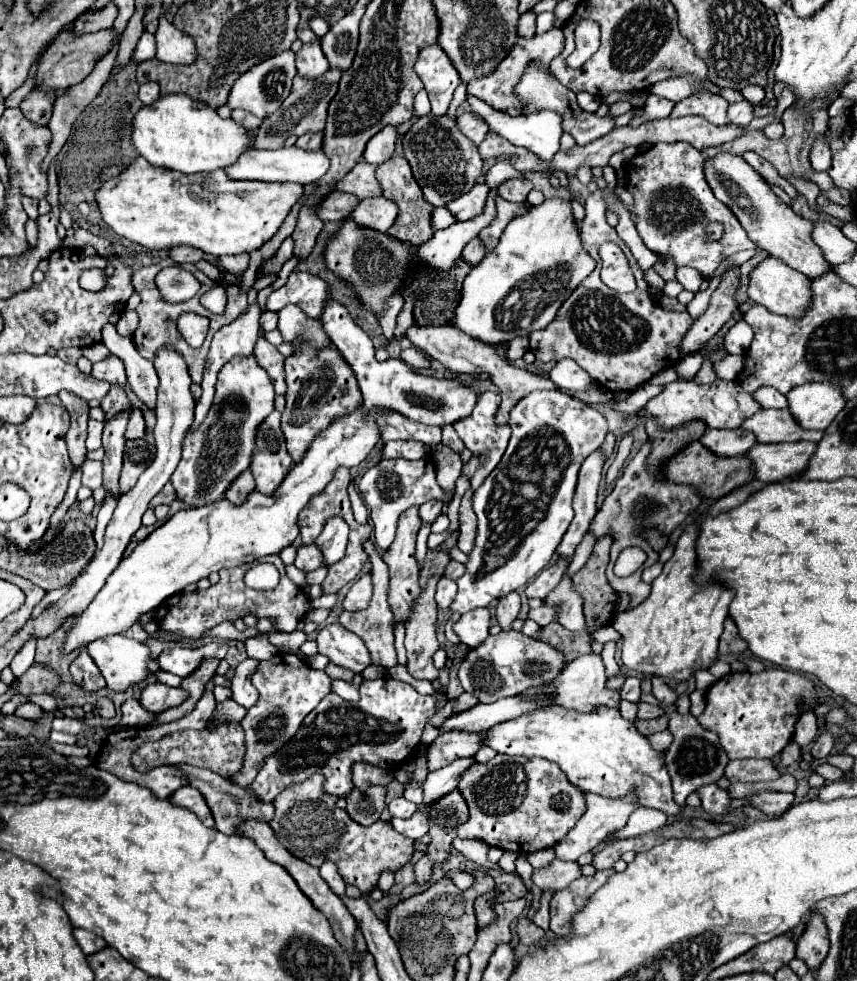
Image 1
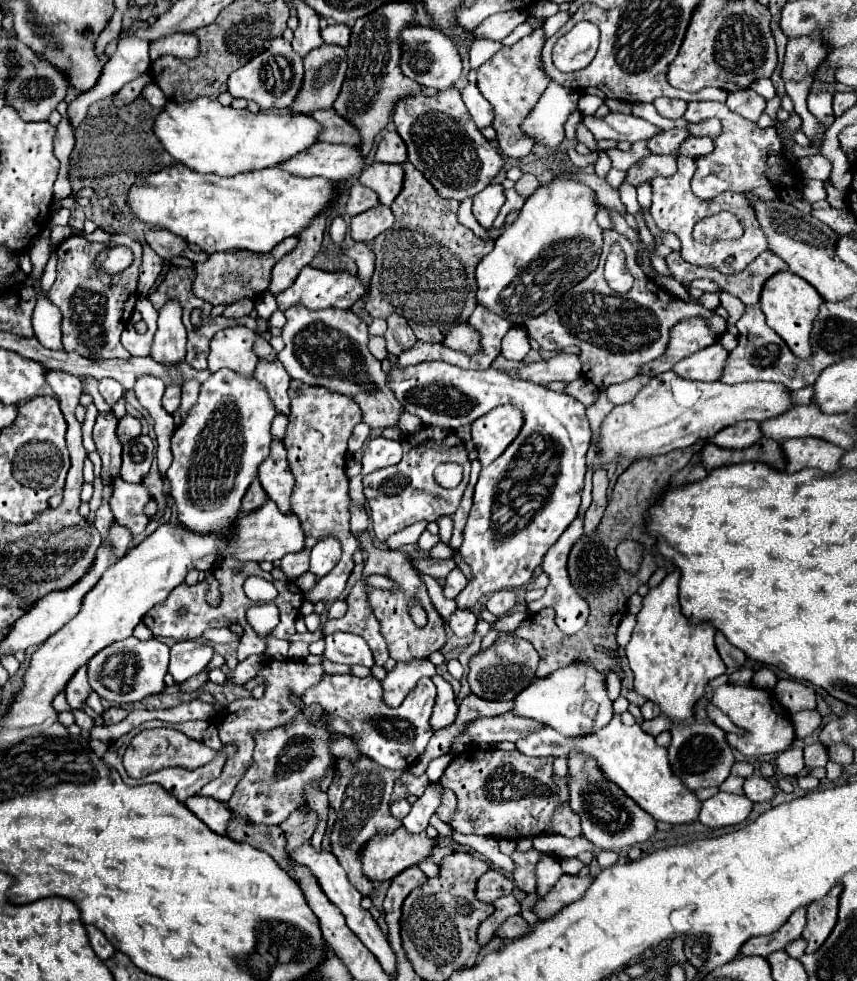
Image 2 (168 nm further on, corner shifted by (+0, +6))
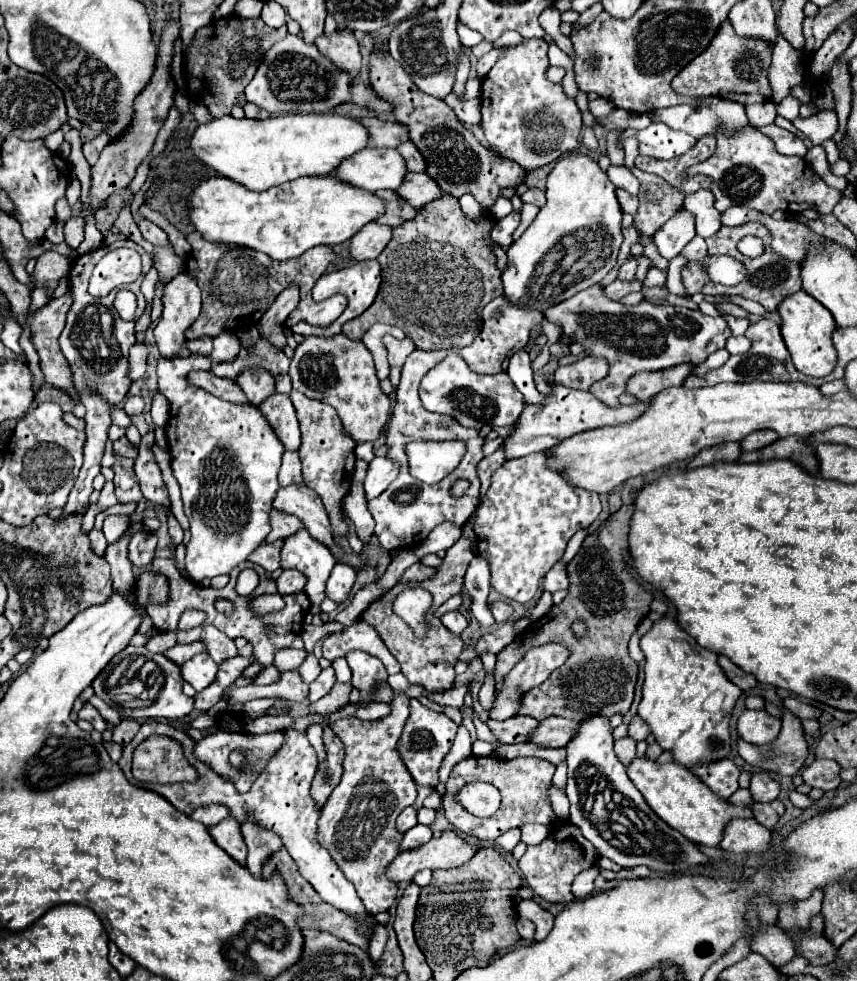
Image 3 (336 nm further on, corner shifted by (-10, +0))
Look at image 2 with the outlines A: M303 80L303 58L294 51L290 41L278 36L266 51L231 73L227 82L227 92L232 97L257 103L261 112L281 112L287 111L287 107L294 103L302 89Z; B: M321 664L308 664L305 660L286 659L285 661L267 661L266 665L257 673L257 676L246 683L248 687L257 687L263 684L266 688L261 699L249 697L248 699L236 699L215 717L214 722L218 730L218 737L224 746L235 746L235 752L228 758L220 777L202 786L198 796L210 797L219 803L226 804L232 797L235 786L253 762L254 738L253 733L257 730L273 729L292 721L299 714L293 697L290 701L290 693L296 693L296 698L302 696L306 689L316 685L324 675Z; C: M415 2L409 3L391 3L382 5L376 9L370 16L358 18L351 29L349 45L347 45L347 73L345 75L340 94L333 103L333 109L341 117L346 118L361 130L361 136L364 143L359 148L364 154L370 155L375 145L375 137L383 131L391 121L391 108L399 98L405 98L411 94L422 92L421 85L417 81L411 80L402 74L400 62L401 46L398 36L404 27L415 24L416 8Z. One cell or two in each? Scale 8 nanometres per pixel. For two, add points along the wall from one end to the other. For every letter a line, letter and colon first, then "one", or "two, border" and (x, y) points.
A: one
B: one
C: one

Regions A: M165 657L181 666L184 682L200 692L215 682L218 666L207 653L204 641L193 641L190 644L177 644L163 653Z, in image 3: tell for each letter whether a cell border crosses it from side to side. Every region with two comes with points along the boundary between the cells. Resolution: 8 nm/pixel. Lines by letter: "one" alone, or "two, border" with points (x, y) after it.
A: two, border (206, 652), (194, 654), (182, 666)

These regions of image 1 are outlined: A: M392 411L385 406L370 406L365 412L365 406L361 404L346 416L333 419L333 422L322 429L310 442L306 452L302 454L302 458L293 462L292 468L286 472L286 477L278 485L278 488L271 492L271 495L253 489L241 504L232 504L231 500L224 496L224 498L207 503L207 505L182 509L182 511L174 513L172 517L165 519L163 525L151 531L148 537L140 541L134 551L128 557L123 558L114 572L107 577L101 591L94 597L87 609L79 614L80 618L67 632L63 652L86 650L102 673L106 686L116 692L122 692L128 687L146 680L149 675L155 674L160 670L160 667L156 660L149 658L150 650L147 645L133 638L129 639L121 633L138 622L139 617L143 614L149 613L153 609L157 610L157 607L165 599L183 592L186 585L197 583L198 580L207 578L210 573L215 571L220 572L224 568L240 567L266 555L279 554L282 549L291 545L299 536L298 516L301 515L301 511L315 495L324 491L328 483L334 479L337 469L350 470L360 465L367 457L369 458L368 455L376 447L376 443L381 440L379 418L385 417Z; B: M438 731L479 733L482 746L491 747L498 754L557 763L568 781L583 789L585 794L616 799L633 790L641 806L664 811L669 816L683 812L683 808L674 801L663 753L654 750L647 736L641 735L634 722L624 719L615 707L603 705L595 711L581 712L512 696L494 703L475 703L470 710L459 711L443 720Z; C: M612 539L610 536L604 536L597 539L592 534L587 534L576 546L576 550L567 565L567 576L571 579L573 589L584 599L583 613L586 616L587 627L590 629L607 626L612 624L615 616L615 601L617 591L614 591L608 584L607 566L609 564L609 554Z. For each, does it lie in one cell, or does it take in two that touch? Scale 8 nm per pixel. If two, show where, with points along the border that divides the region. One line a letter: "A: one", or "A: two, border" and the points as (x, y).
A: two, border (120, 634), (109, 634), (96, 638), (84, 648)
B: two, border (541, 706), (513, 718), (494, 723), (478, 732)
C: two, border (597, 540), (593, 544), (587, 561), (571, 579)

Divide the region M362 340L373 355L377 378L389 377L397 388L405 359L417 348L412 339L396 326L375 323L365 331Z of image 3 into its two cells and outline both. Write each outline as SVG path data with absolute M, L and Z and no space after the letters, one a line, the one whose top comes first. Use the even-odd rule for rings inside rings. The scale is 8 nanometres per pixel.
M375 323L367 329L362 336L364 346L370 350L373 355L376 376L378 379L383 380L389 377L390 364L388 358L388 351L383 343L385 335L391 335L398 339L405 337L404 331L400 328L388 324Z
M385 335L383 343L388 351L390 364L389 380L393 387L397 388L405 359L408 358L417 347L413 344L412 339L407 338L407 336L403 337L403 339L398 339L391 335Z

